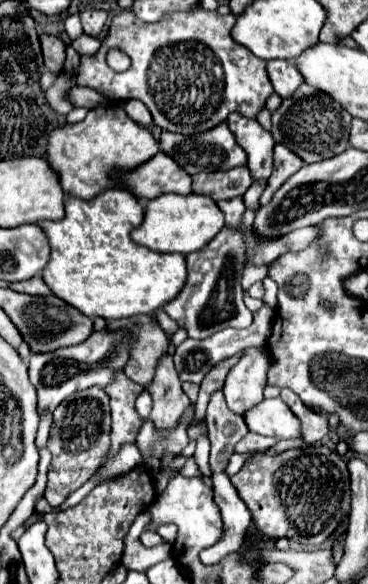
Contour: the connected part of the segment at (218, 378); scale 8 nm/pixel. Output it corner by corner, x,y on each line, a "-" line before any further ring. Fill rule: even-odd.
241,354
233,356
231,360
229,360
229,358
223,360
221,366
213,368
213,370
203,378
203,382
201,382
201,392
199,392
199,400
197,400
197,408
195,408
195,420
191,422
191,426
193,426
199,418
205,418
205,410
207,410
207,404
209,404
209,396
211,396
215,390
221,388
221,384
225,382
227,370
229,370
231,366
235,366
235,362
239,362
239,358
241,358

